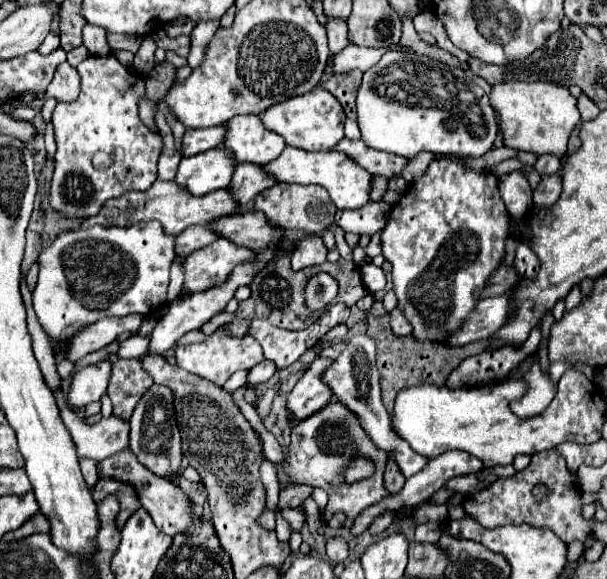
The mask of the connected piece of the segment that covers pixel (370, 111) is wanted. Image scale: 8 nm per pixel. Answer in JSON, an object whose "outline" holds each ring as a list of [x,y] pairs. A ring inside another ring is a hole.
{"outline":[[[386,51],[382,59],[370,67],[358,89],[356,115],[362,141],[378,151],[388,151],[402,155],[406,159],[420,151],[430,153],[460,153],[468,157],[482,157],[492,149],[498,133],[494,119],[494,109],[490,107],[488,95],[472,81],[472,75],[462,67],[448,67],[428,55],[418,55],[412,51]]]}

